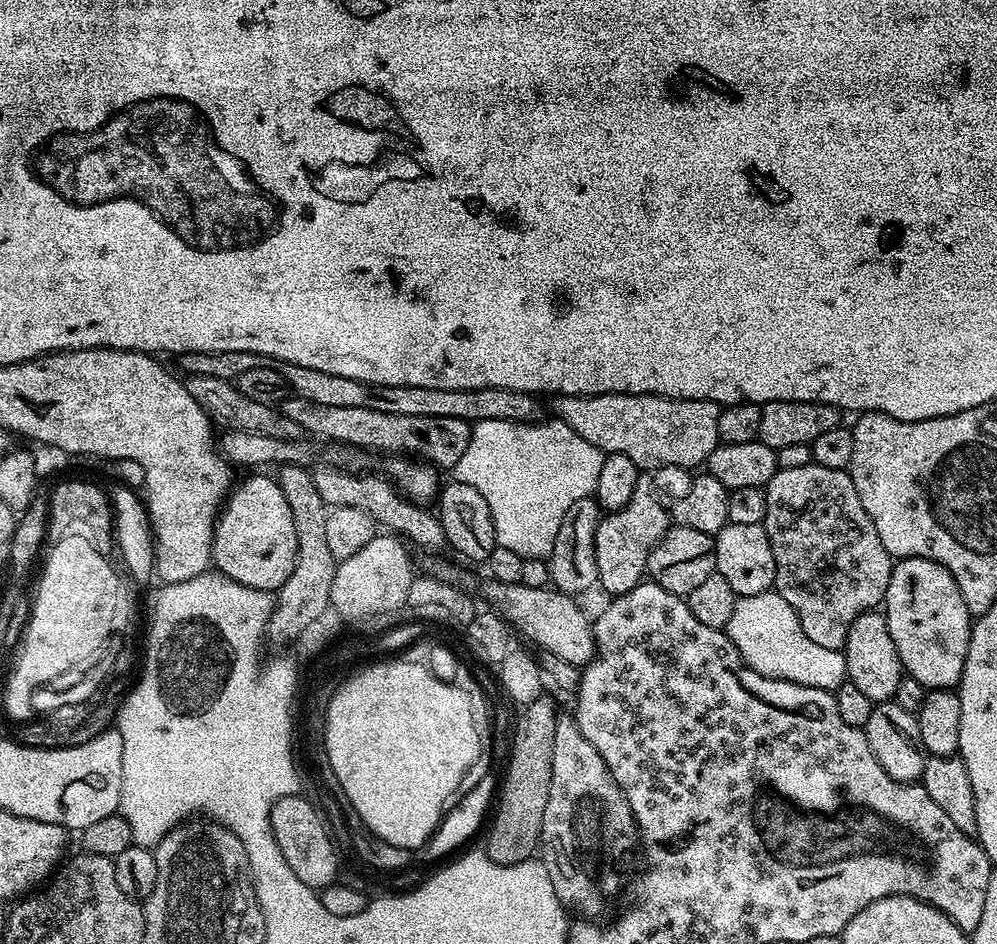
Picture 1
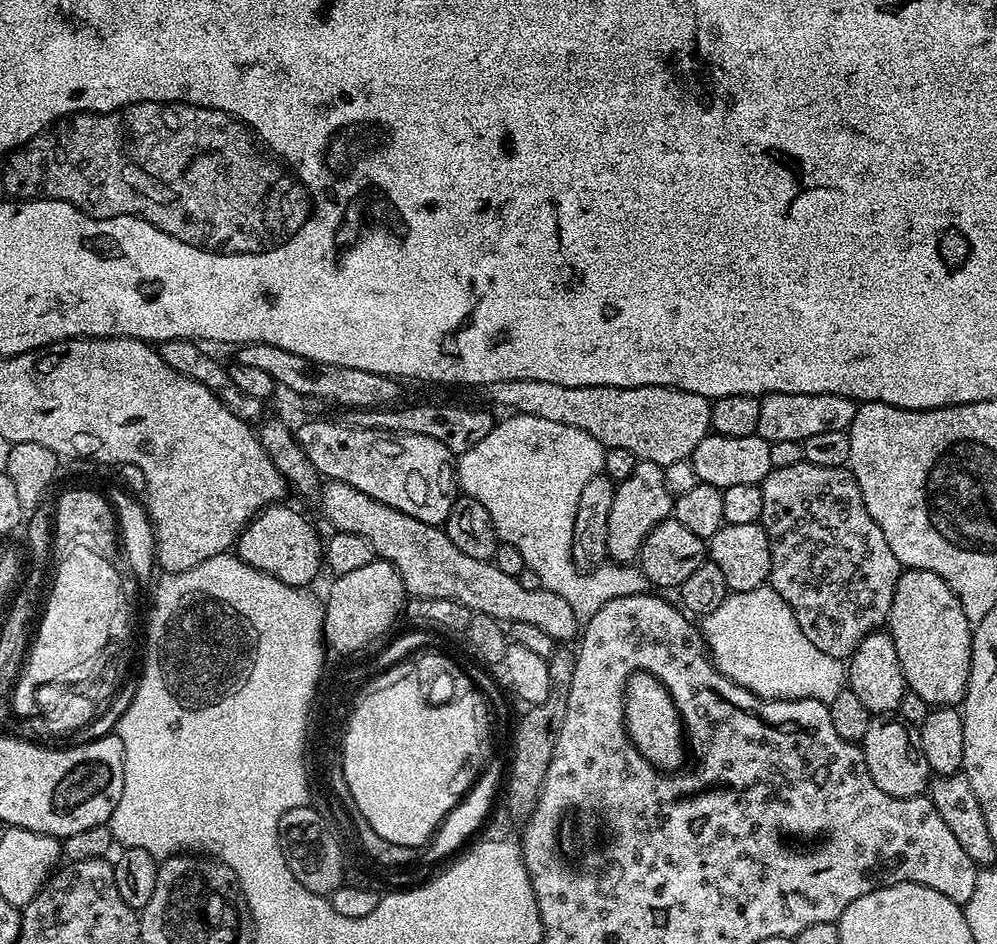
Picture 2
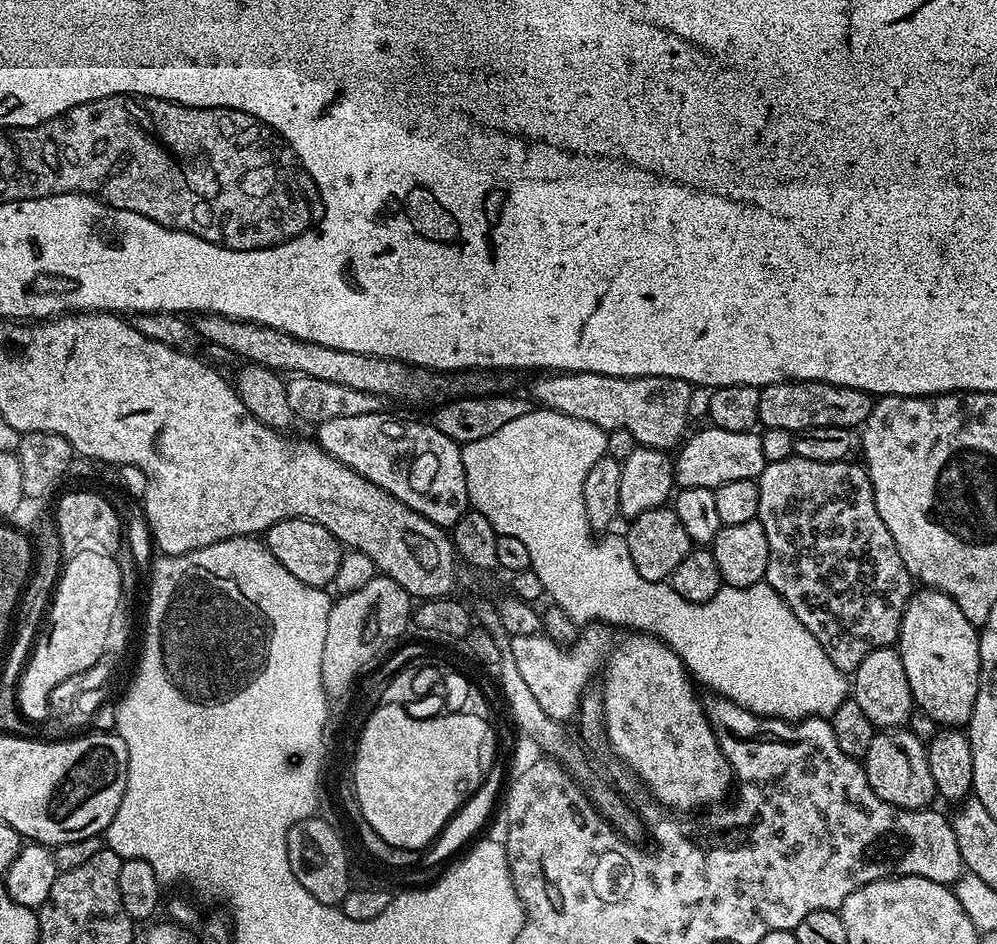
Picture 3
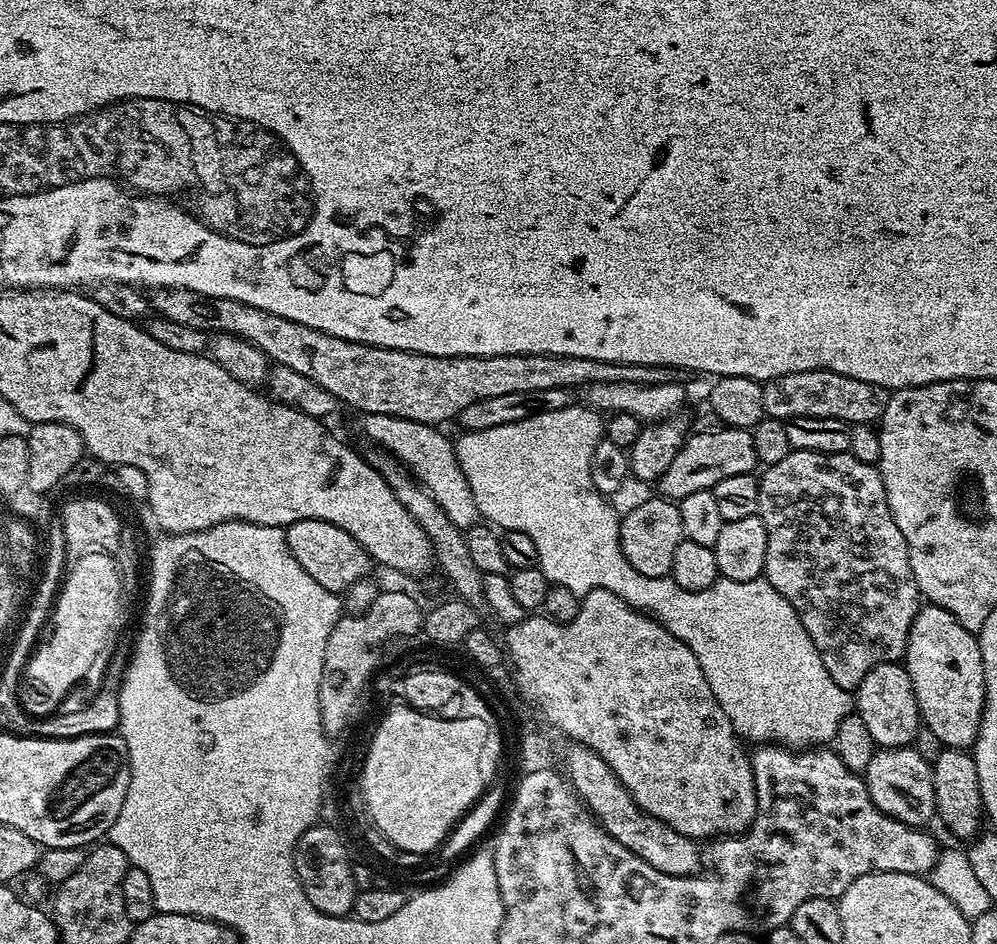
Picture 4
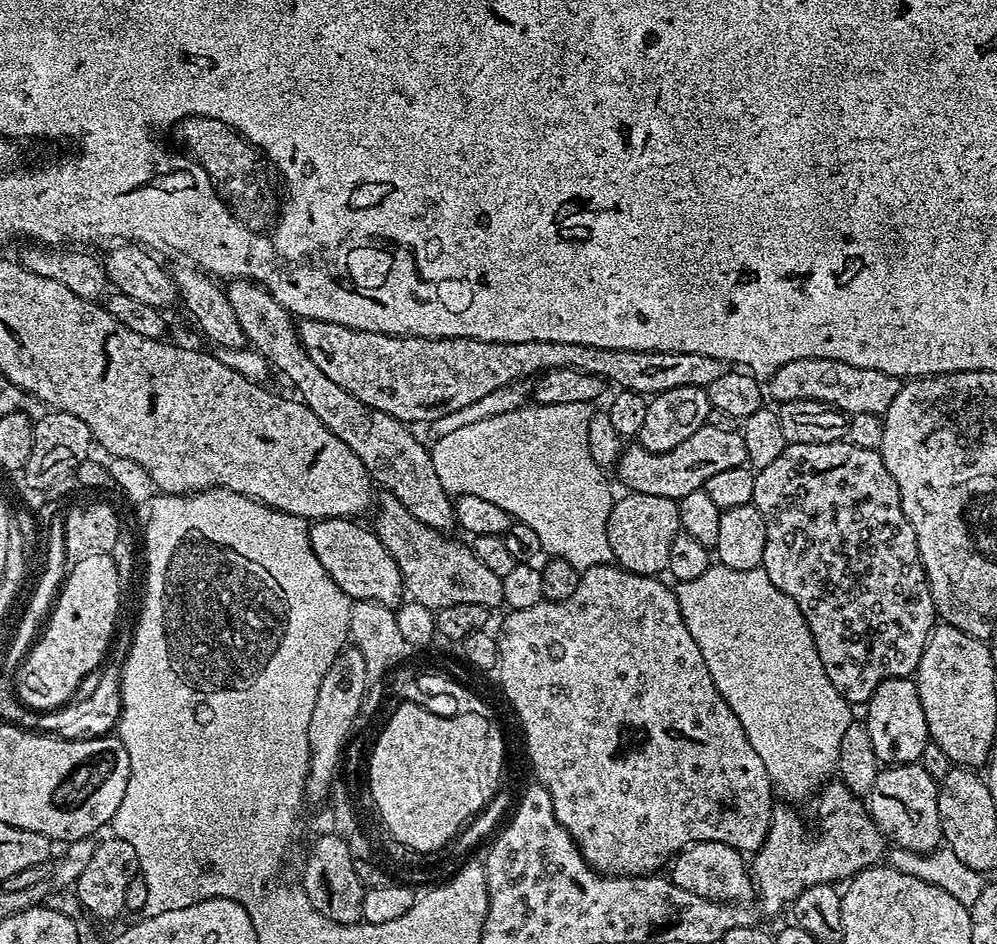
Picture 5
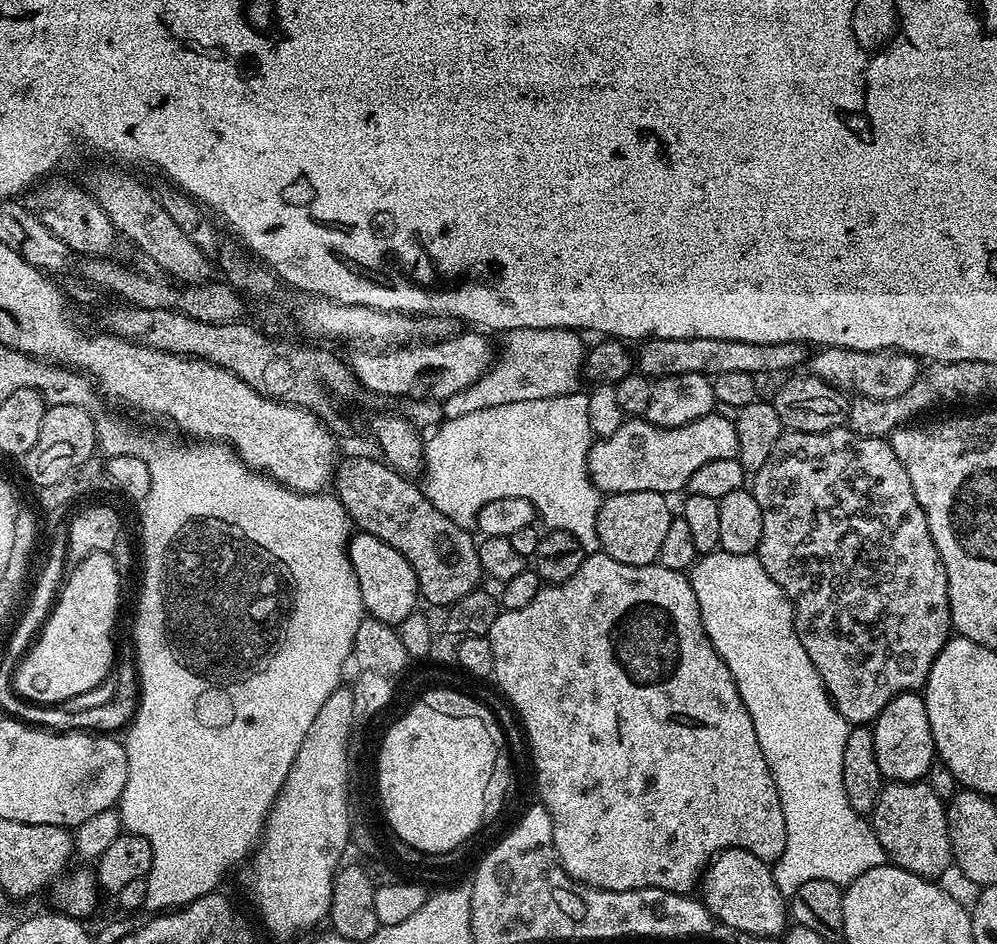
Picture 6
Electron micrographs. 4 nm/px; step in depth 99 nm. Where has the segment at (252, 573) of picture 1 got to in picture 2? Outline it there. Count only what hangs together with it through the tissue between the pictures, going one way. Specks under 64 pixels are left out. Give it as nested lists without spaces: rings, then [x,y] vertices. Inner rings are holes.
[[[277,502],[259,512],[245,524],[239,540],[234,545],[235,555],[250,566],[278,578],[295,588],[311,585],[311,580],[322,572],[324,544],[322,536],[312,529],[312,524],[300,512],[287,508],[287,503]]]

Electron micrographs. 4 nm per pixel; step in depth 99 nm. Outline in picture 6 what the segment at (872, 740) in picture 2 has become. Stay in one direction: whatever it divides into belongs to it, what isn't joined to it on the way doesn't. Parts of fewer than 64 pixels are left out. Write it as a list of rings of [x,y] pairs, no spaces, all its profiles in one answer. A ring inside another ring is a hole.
[[[893,780],[885,783],[880,789],[878,802],[870,813],[870,823],[876,832],[878,842],[882,842],[885,857],[895,867],[905,868],[907,872],[913,872],[925,878],[940,878],[936,876],[942,875],[947,870],[948,864],[950,868],[953,863],[946,804],[938,798],[938,794],[934,794],[934,790],[926,782]]]

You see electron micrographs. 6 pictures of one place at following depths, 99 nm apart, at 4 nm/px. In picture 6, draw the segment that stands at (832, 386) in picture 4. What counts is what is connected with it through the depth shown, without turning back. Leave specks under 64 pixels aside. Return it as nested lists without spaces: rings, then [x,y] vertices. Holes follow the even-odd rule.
[[[821,347],[811,353],[806,368],[811,375],[817,376],[822,382],[832,384],[845,394],[851,394],[853,397],[865,396],[875,400],[889,400],[898,398],[906,394],[906,390],[910,390],[910,386],[922,371],[922,364],[917,357],[895,350],[863,352]]]

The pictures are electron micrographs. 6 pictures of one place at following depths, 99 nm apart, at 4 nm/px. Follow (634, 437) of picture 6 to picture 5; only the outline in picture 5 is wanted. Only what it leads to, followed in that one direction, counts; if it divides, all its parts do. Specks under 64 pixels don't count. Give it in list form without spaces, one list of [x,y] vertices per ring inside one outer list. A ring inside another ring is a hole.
[[[709,422],[703,428],[694,430],[686,442],[678,442],[674,450],[669,452],[651,452],[638,442],[623,449],[619,460],[614,465],[614,472],[620,475],[628,492],[642,494],[658,494],[658,498],[670,498],[680,501],[683,496],[694,490],[703,488],[706,478],[718,474],[721,470],[743,468],[748,464],[746,458],[746,442],[739,431],[732,428],[715,428]]]

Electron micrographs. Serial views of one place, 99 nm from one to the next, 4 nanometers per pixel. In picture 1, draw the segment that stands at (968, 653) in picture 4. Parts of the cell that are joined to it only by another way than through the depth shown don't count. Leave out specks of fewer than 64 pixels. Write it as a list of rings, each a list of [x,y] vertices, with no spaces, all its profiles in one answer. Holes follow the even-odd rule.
[[[930,558],[897,559],[892,566],[890,586],[886,586],[882,611],[890,626],[890,638],[894,638],[894,646],[898,646],[898,658],[905,673],[922,682],[926,690],[955,689],[966,666],[974,618],[969,614],[962,590],[958,590],[958,582],[954,582],[950,570]]]

